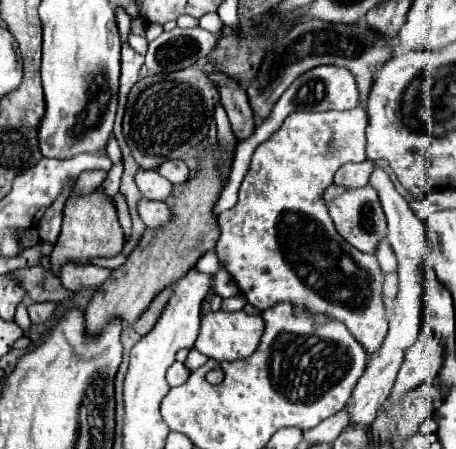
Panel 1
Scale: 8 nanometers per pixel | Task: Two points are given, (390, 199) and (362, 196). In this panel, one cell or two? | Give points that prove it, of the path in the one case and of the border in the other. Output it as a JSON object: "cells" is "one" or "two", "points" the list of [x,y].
{"cells":"two","points":[[369,184],[371,184],[377,190],[383,211],[385,212],[385,217],[388,225],[388,233],[386,236],[386,240]]}

